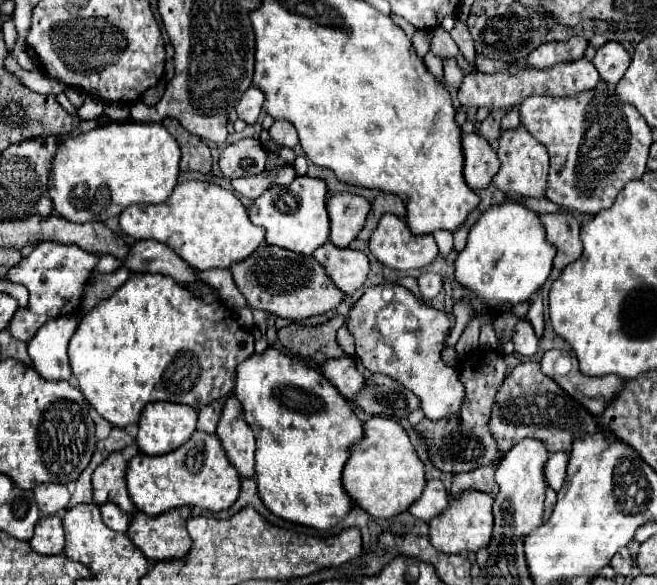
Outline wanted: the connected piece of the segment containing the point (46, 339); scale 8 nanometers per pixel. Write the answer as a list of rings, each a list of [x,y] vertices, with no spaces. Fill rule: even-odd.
[[[78,315],[58,317],[46,321],[34,337],[28,341],[28,353],[34,369],[44,379],[70,379],[70,361],[68,361],[68,341],[78,327]]]

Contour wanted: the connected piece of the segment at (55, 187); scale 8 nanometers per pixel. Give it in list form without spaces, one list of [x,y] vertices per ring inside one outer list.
[[[108,123],[78,137],[64,137],[52,161],[50,197],[54,211],[74,223],[108,221],[134,203],[164,203],[178,185],[180,147],[160,123]]]

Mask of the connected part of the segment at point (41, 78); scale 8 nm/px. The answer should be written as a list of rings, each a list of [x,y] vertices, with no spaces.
[[[8,55],[6,57],[6,69],[8,71],[12,71],[24,85],[28,85],[32,91],[38,91],[38,93],[50,93],[50,95],[58,95],[58,93],[64,93],[64,89],[66,89],[66,85],[64,83],[60,83],[60,81],[56,81],[56,79],[52,79],[52,77],[48,77],[48,75],[44,75],[44,73],[34,73],[34,77],[32,77],[32,73],[26,73],[26,71],[22,71],[20,67],[18,67],[18,63],[16,61],[12,61],[12,57]]]

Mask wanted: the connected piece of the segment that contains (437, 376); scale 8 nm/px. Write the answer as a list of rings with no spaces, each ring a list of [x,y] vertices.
[[[380,285],[368,289],[350,309],[346,327],[356,341],[356,357],[372,373],[382,373],[406,385],[422,403],[428,419],[438,421],[456,415],[464,403],[464,385],[456,367],[448,367],[442,359],[442,343],[450,329],[446,313],[416,299],[400,285]]]

